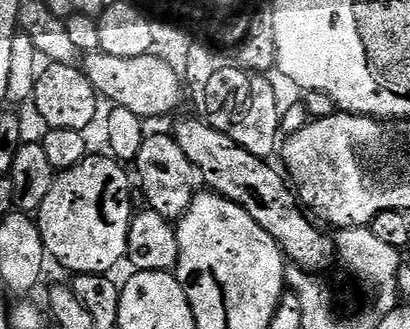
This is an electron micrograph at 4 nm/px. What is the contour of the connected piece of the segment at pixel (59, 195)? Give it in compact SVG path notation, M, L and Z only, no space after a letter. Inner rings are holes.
M112 156L86 157L78 162L78 166L57 175L54 186L50 186L50 194L46 194L46 202L42 202L39 212L35 213L34 219L40 227L45 253L51 259L53 256L71 274L108 274L119 260L123 261L127 257L130 226L134 215L134 184L130 179L129 169L127 172L124 168L127 167Z

